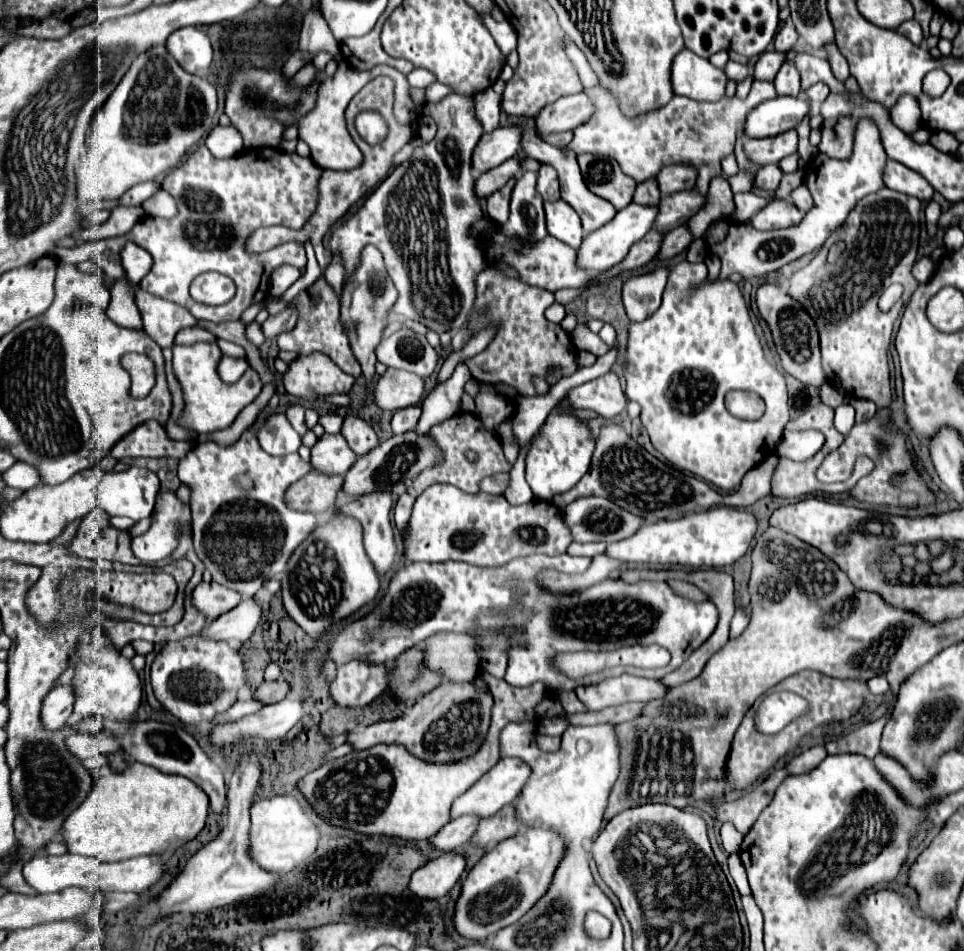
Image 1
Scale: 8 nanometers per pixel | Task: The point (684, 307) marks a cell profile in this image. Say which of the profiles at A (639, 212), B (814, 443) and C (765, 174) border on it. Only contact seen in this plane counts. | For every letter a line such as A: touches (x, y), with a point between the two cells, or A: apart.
A: apart
B: touches (780, 440)
C: apart

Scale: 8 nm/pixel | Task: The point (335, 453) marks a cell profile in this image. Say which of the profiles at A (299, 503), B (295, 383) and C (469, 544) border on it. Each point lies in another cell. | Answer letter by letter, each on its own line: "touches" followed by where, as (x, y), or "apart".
A: touches (326, 473)
B: apart
C: apart

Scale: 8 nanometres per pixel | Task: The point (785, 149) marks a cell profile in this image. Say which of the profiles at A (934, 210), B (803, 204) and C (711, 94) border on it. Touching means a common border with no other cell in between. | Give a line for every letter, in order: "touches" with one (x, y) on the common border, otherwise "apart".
A: apart
B: apart
C: apart

